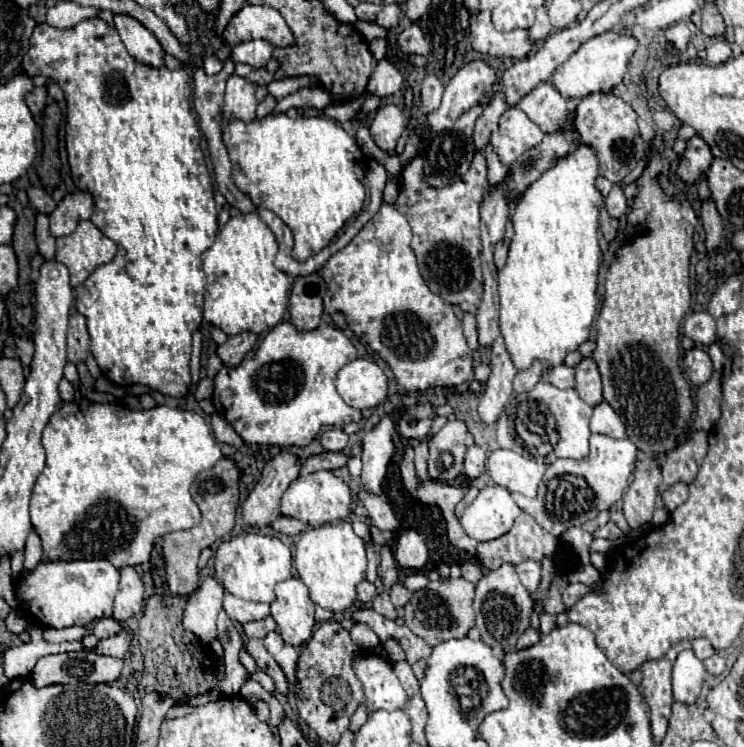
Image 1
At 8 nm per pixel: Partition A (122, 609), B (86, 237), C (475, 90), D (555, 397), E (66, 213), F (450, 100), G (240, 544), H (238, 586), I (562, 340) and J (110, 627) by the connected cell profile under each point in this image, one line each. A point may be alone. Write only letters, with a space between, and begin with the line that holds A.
A
B
C F
D
E
G H
I
J

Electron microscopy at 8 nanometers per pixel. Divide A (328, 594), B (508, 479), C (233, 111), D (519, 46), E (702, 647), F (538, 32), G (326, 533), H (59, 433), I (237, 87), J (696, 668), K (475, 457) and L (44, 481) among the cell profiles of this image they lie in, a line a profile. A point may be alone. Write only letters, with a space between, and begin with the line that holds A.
A G
B
C I
D
E
F
H L
J
K

